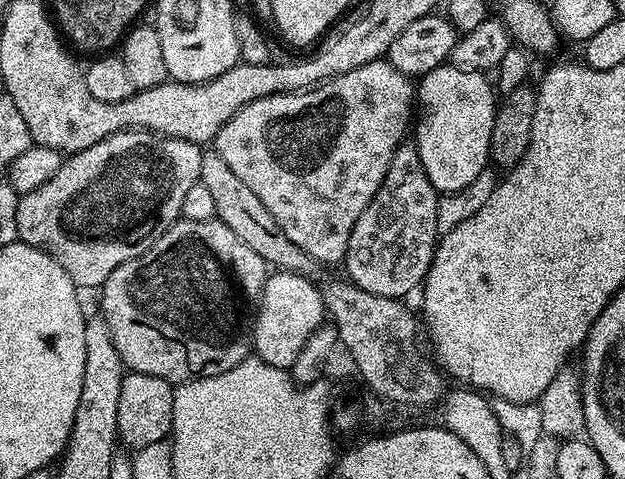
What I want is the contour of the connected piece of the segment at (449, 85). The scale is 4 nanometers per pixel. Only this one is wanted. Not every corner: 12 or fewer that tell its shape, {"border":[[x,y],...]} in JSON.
{"border":[[484,72],[418,80],[413,142],[436,191],[488,167],[497,106]]}

